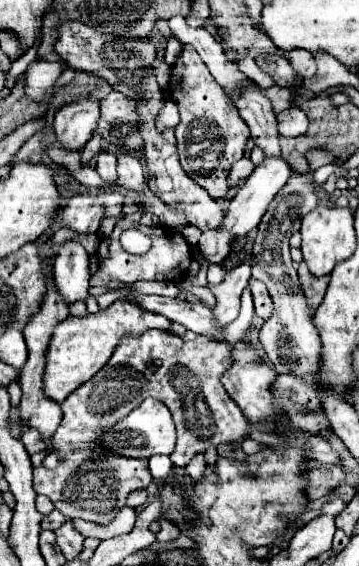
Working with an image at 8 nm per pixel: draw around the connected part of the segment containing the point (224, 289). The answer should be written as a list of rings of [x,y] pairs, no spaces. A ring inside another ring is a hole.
[[[240,262],[238,266],[234,266],[234,268],[226,274],[226,278],[224,278],[218,286],[210,286],[210,290],[212,290],[214,296],[216,296],[214,314],[216,314],[220,326],[232,322],[232,320],[238,316],[240,296],[242,296],[244,288],[248,286],[250,272],[252,272],[250,262]]]

